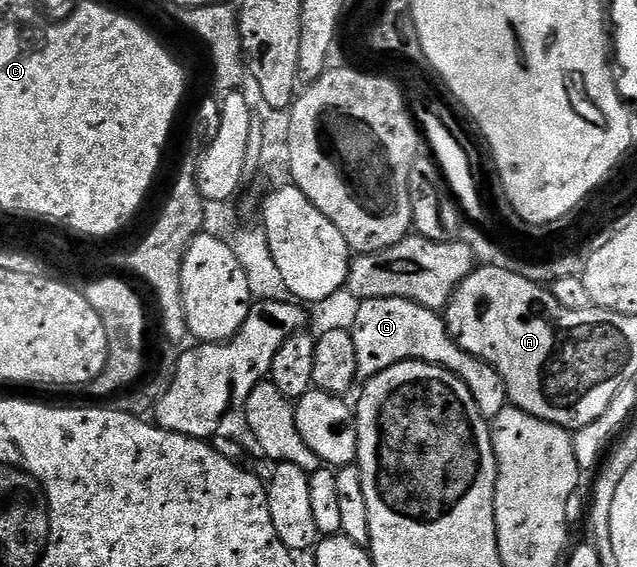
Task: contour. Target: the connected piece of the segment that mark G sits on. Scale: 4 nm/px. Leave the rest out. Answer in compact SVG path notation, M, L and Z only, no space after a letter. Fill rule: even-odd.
M365 298L350 328L357 351L357 379L366 380L402 362L428 362L453 372L473 392L481 416L496 418L509 404L505 380L482 358L465 352L451 337L442 313L400 298Z

